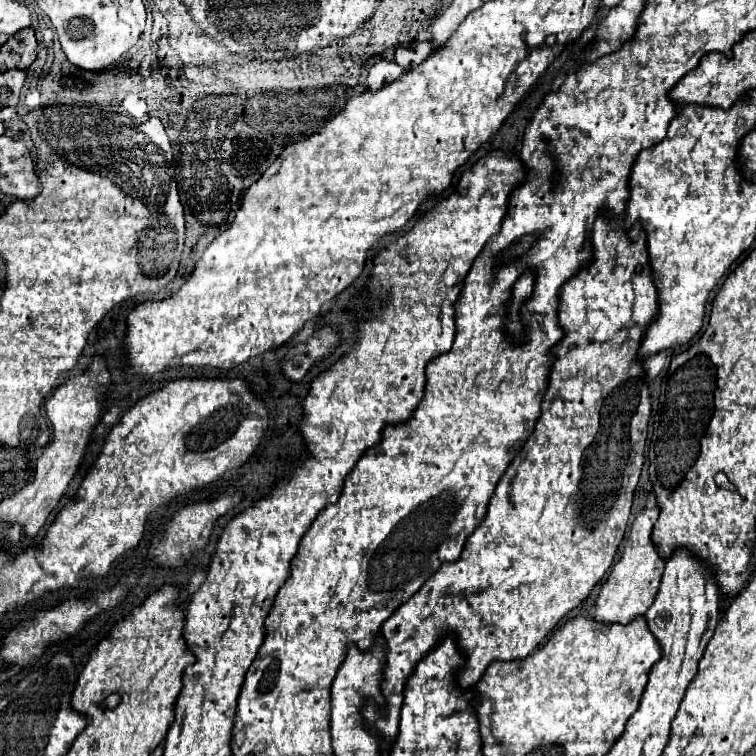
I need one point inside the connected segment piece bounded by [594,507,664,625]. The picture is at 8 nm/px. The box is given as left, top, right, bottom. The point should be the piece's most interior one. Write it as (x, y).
(629, 590)

